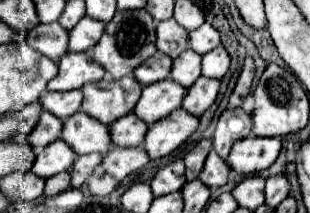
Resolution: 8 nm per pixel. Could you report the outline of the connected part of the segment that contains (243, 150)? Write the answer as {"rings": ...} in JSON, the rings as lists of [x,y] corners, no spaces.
{"rings":[[[278,137],[240,139],[232,145],[226,163],[238,175],[254,175],[268,169],[276,161],[280,147],[282,147],[282,139]]]}

